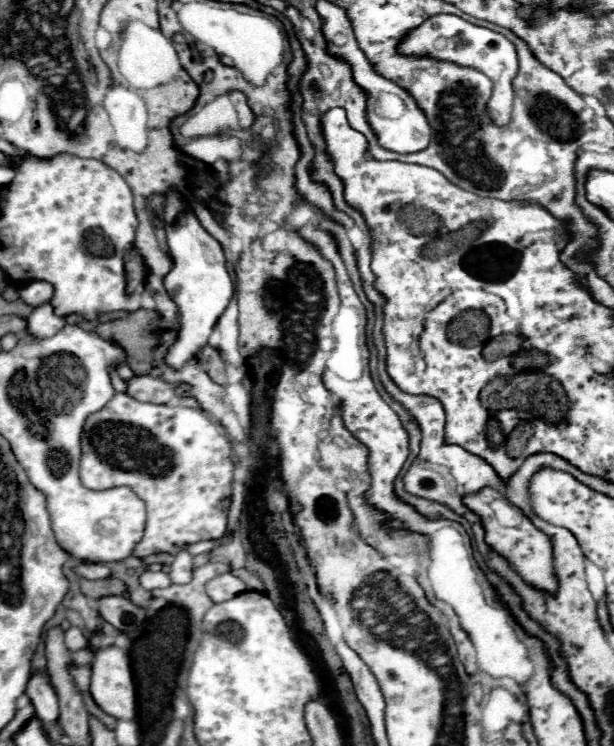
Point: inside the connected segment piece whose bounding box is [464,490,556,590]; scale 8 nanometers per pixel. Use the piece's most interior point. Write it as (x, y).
(509, 531)

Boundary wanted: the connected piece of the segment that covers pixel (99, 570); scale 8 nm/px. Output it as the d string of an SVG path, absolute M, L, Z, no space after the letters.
M94 562L76 564L74 572L82 578L88 578L88 580L102 580L102 578L110 576L110 568L106 564L94 564Z

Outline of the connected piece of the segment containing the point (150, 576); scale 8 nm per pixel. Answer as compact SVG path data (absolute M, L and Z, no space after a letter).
M144 572L142 576L140 576L140 584L146 588L146 590L156 590L156 588L166 588L166 586L170 586L172 584L172 580L170 580L170 576L166 574L166 572Z

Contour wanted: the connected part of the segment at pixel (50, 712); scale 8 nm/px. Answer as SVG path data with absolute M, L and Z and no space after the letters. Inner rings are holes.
M34 674L26 688L28 698L32 698L32 704L36 706L36 714L40 722L52 730L58 724L60 710L58 710L58 698L54 688L48 684L48 680L42 674Z

